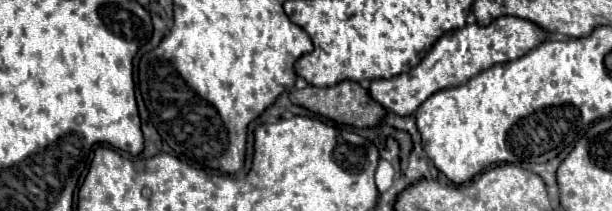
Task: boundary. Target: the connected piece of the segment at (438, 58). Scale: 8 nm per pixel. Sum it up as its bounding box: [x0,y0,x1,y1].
[370,17,546,117]

